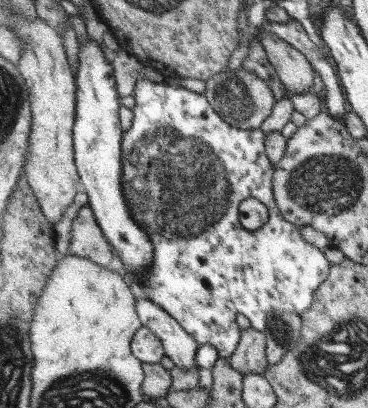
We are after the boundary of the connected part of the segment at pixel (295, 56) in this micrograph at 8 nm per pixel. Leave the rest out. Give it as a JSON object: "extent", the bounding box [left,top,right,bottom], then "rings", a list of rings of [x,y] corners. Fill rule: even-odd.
{"extent":[261,32,316,94],"rings":[[[263,32],[261,40],[284,87],[296,94],[308,94],[315,84],[316,73],[305,53],[271,32]]]}

